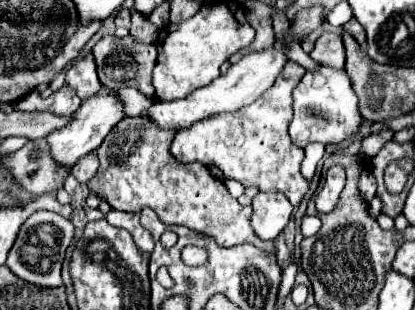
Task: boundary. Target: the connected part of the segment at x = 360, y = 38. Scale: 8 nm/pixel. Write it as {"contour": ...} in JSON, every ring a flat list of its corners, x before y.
{"contour":[[355,19,347,21,347,23,343,25,343,29,345,29,347,33,351,33,351,35,357,39,357,43,359,43,361,47,365,47,365,31,363,31,363,27,361,27]]}

